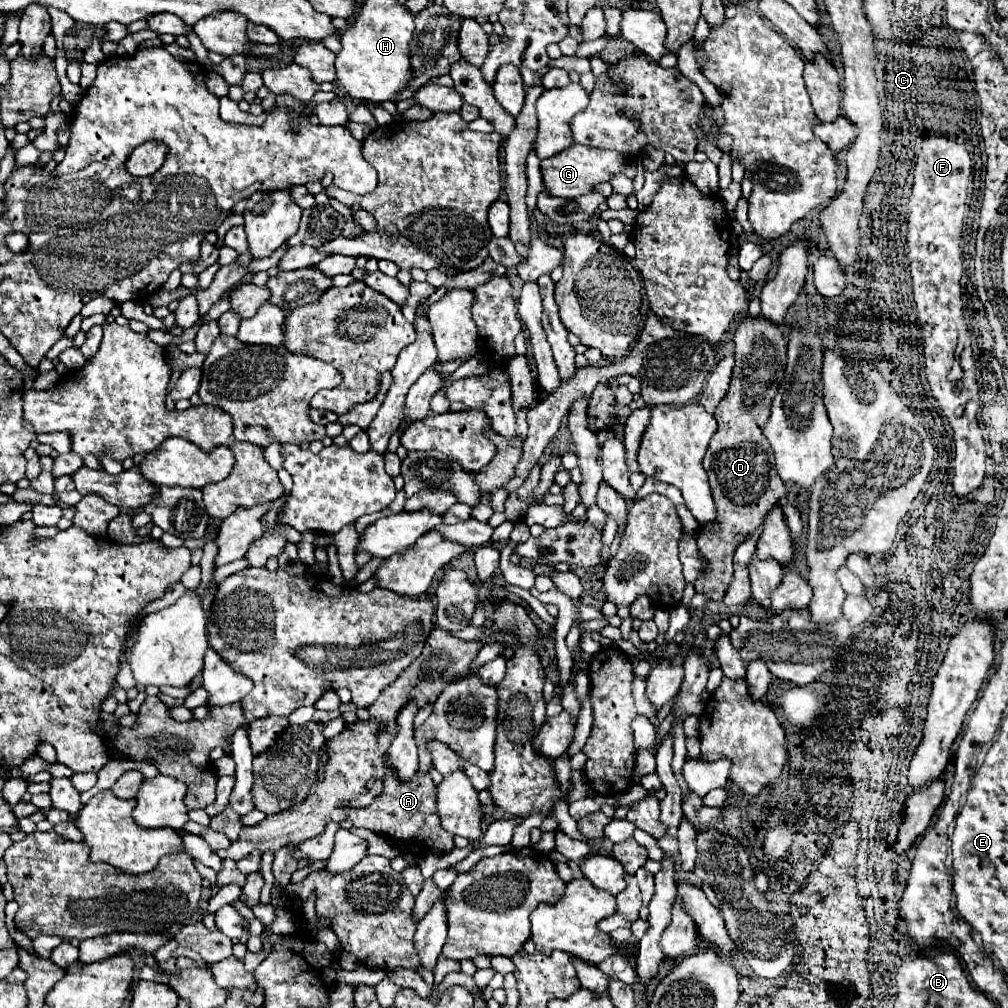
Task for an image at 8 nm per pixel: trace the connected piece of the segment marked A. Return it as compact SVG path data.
M387 759L387 775L383 777L383 791L379 793L379 799L373 799L373 803L367 807L359 807L359 811L347 811L349 821L355 827L369 827L373 829L373 833L387 837L403 853L447 855L455 845L453 845L453 837L445 833L439 823L433 785L425 785L427 781L431 781L431 777L417 773L415 779L401 781L393 773L395 769L389 765L391 761Z

